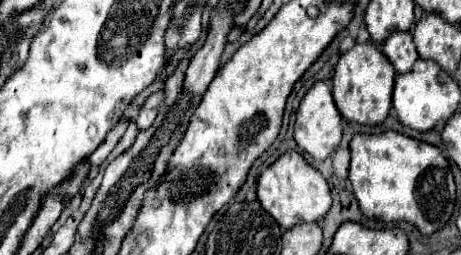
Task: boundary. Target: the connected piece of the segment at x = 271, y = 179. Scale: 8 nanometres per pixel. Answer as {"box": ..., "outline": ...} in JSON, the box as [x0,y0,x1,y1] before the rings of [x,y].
{"box":[257,150,331,230],"outline":[[[289,150],[283,156],[279,156],[259,176],[257,200],[285,230],[301,222],[319,222],[331,208],[331,194],[329,194],[327,180],[321,176],[319,170],[309,166],[305,158],[295,150]]]}

